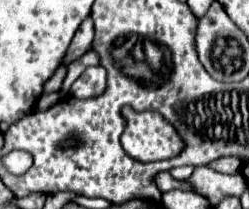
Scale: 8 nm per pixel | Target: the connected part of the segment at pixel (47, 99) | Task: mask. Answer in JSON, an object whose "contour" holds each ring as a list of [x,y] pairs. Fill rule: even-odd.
{"contour":[[[46,93],[46,95],[42,95],[42,97],[38,99],[36,110],[44,111],[52,107],[54,103],[58,103],[58,101],[60,101],[60,93]]]}

